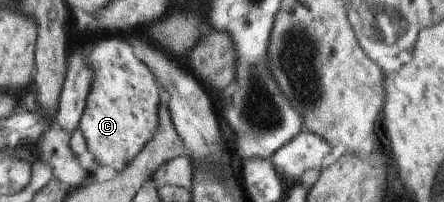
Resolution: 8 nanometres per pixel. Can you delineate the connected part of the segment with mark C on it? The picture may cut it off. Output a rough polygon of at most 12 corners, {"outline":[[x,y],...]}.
{"outline":[[118,36],[95,38],[80,131],[122,171],[156,133],[163,89]]}

